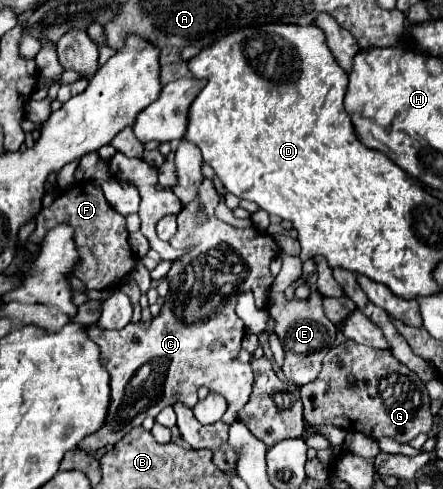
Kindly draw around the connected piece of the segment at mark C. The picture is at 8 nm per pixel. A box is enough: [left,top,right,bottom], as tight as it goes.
[77,179,279,453]

